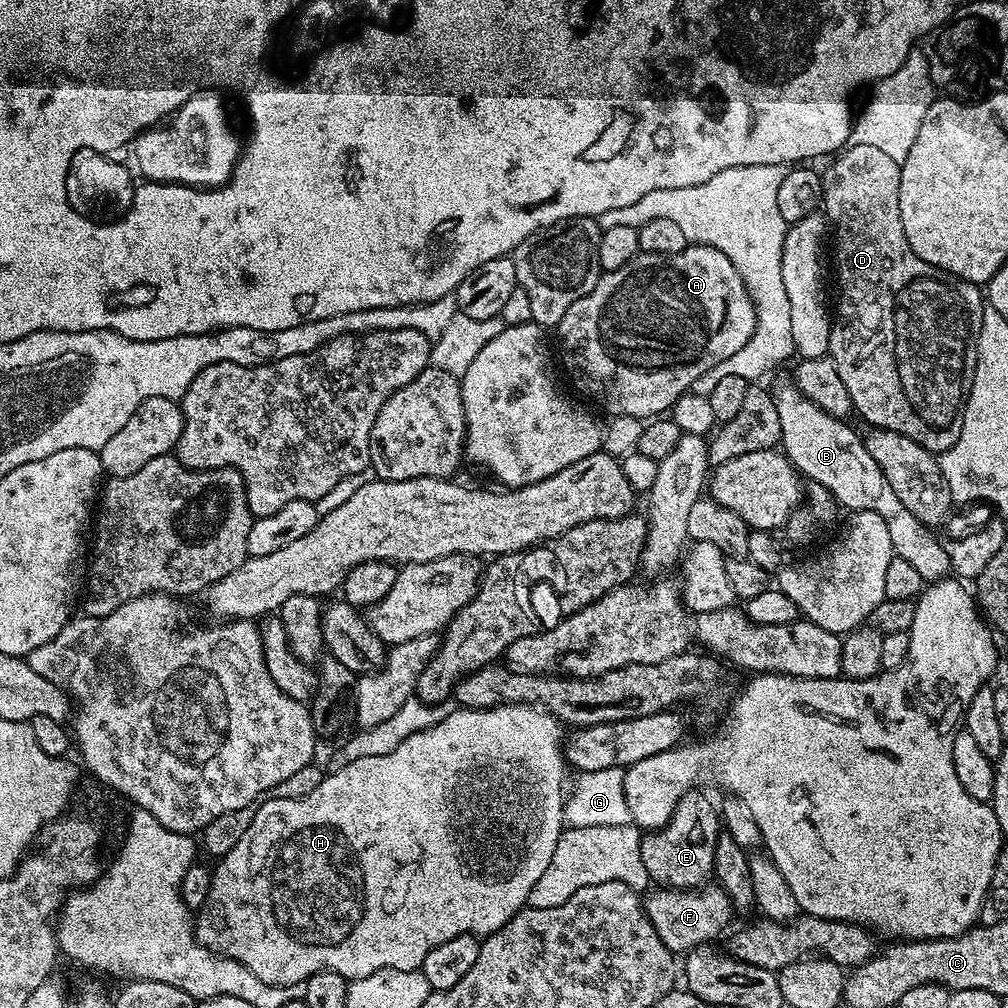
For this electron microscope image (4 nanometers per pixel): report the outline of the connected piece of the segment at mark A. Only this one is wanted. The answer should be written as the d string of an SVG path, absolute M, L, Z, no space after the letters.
M689 243L688 247L682 249L681 252L675 252L669 256L640 252L626 266L601 274L594 290L578 298L578 302L574 302L574 306L570 306L566 314L562 314L562 322L556 325L554 335L560 339L560 360L564 363L565 370L572 375L573 386L582 395L589 396L596 404L601 404L609 412L609 417L630 415L644 422L649 418L656 418L667 413L675 406L676 399L691 389L695 379L701 378L706 370L717 366L718 362L726 362L726 358L738 354L738 350L742 350L742 346L750 342L755 329L756 306L752 303L738 270L734 270L734 262L730 262L730 258L726 258L726 254L722 254L722 250L714 246Z

